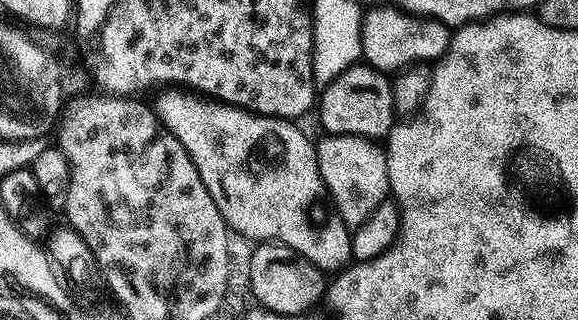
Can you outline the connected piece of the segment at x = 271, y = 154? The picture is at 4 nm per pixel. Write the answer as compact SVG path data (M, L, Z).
M183 89L164 91L167 92L153 103L153 110L163 128L185 145L193 165L197 165L197 173L201 173L201 181L205 181L205 189L209 189L209 197L213 197L213 205L217 205L221 217L234 234L236 231L254 241L284 243L325 273L338 272L352 262L352 228L347 227L343 219L332 217L320 227L311 224L311 206L319 194L324 194L325 188L317 165L315 143L298 127L298 122L272 115L255 115Z

